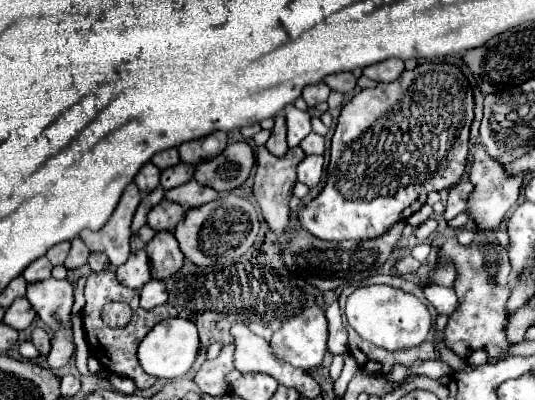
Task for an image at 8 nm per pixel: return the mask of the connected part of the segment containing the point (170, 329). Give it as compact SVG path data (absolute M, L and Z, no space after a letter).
M171 318L167 322L155 324L155 328L143 338L143 342L139 344L139 362L147 374L155 378L173 380L173 378L185 376L191 370L197 358L197 352L199 352L197 326L191 320Z

